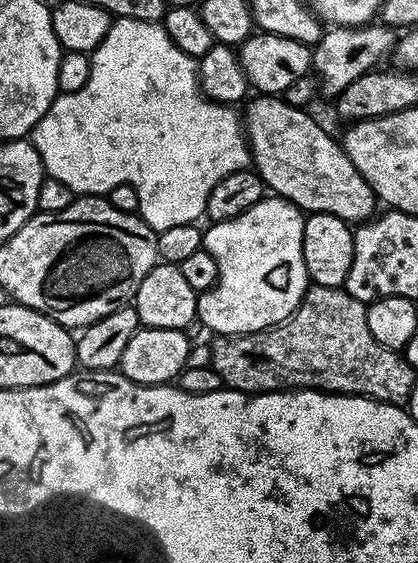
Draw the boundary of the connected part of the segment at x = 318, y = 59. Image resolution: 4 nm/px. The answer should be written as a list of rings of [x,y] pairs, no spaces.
[[[373,22],[370,24],[359,24],[356,28],[338,28],[329,27],[321,35],[320,41],[312,48],[312,66],[318,88],[321,93],[324,92],[329,98],[335,98],[350,86],[362,74],[373,71],[384,59],[393,55],[398,32],[395,28],[388,28],[382,23]]]

